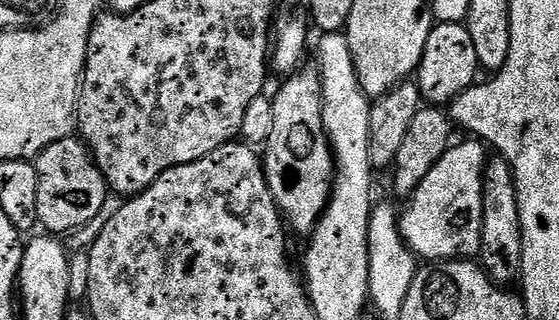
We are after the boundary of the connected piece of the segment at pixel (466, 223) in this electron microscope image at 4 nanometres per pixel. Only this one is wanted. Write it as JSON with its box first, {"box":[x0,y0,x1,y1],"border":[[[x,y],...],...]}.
{"box":[401,140,488,262],"border":[[[466,140],[470,141],[464,142],[463,145],[455,144],[447,149],[436,163],[436,167],[428,171],[417,192],[409,198],[410,206],[407,207],[406,214],[404,212],[401,214],[401,237],[411,252],[423,262],[474,259],[483,249],[482,219],[485,215],[483,190],[488,156],[486,157],[487,150],[477,140]]]}

